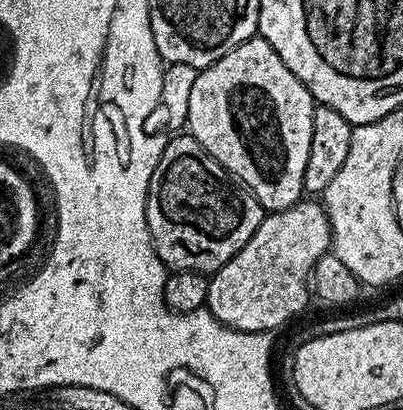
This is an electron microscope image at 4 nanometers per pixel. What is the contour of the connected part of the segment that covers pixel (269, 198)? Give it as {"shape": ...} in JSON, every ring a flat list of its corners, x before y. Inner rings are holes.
{"shape":[[253,36,238,48,226,52,222,60,197,73,190,92,190,112,186,123,193,138,206,148,218,164,222,164,241,182,265,211,285,210,301,201,306,176,306,156,310,156,310,132,314,128,317,103,302,80,282,64,282,56,270,48,266,39]]}

